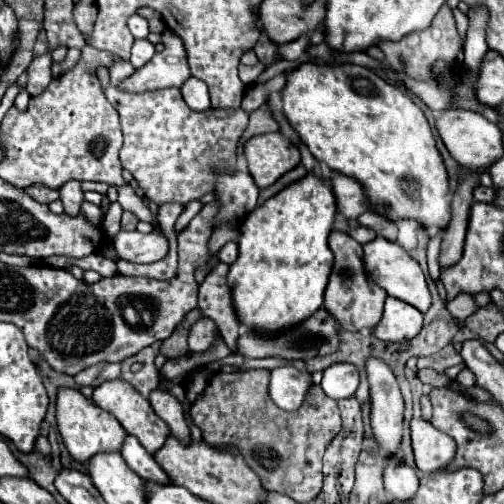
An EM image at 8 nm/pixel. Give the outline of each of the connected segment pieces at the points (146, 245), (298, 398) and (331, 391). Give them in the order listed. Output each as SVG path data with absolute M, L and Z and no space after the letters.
M152 229L150 233L120 231L112 243L120 259L134 263L154 263L168 255L168 239L162 231Z
M292 365L272 369L270 377L270 397L272 401L286 411L294 411L302 405L308 387L312 385L310 373L302 373Z
M334 363L328 369L324 369L322 377L322 391L334 399L342 401L356 393L358 387L358 371L350 363Z

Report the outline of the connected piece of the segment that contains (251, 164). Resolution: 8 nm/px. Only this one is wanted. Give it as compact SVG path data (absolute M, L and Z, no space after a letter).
M264 133L264 135L256 135L256 137L248 139L244 143L244 157L248 161L248 171L254 177L254 183L258 187L272 185L280 175L284 175L286 171L290 171L292 167L296 167L300 163L298 149L280 133Z

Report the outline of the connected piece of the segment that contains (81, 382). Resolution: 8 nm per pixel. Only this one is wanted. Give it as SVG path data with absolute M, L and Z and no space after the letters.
M107 362L88 367L74 376L76 384L79 387L89 386L98 377Z

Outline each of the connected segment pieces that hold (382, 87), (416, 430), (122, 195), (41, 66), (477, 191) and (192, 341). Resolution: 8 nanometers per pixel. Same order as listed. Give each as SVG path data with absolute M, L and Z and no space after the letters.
M306 61L286 73L286 85L282 89L282 111L288 123L300 135L302 143L318 161L326 163L334 171L358 179L364 185L370 205L376 213L392 221L410 217L420 221L424 227L448 227L450 203L446 199L446 167L436 149L434 135L422 109L400 87L390 85L372 69L360 65L320 65Z
M412 419L412 447L416 467L424 473L444 469L456 455L456 443L446 433L438 431L430 421Z
M130 185L118 187L118 203L122 205L122 209L132 211L140 221L152 223L152 213L150 213L150 209L142 203L142 199L134 193L134 189L132 189Z
M42 55L42 57L38 57L30 63L30 67L28 67L28 87L26 89L32 97L40 95L48 87L50 79L52 79L50 65L52 65L50 55Z
M484 185L474 187L474 201L492 203L492 201L494 201L494 189L492 189L492 187L484 187Z
M202 317L192 329L190 329L190 337L188 337L188 345L190 351L206 351L212 341L214 341L214 333L216 333L216 325L212 319Z

